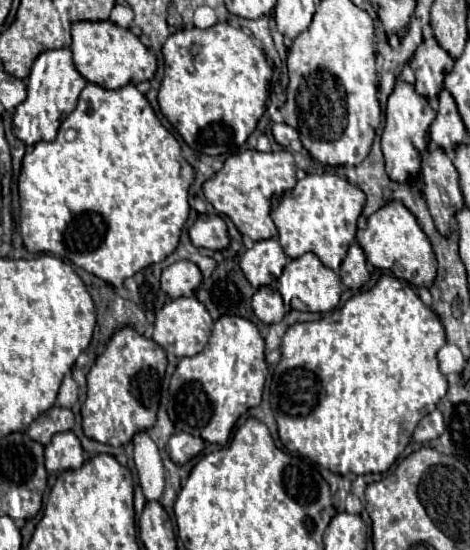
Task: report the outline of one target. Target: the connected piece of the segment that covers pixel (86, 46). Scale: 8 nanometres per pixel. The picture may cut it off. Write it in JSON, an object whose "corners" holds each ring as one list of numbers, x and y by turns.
{"corners":[[77,21,71,27,73,63,75,69,89,81,103,89,121,89,125,85,137,85,149,81,155,75,155,55,133,35,129,29,121,29,111,21]]}

